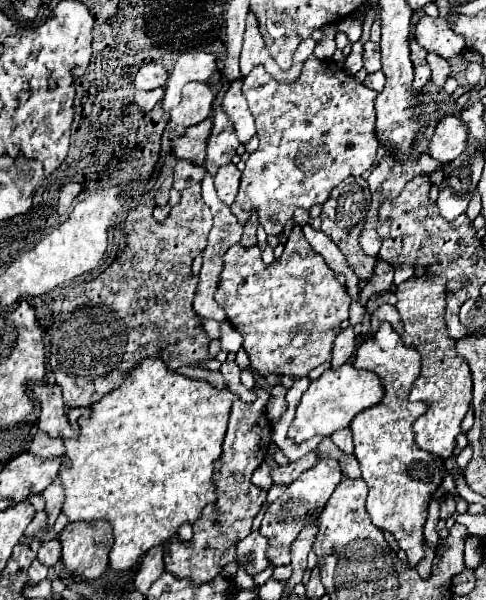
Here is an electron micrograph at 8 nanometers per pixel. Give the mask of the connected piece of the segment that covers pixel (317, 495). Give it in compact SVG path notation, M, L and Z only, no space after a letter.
M322 458L314 468L306 470L306 474L300 474L294 480L294 484L288 484L286 492L268 506L260 526L260 534L268 538L270 544L268 558L274 566L284 566L290 562L290 544L296 540L302 526L306 526L308 520L314 520L324 510L328 498L332 496L340 480L342 480L340 464L334 458Z

